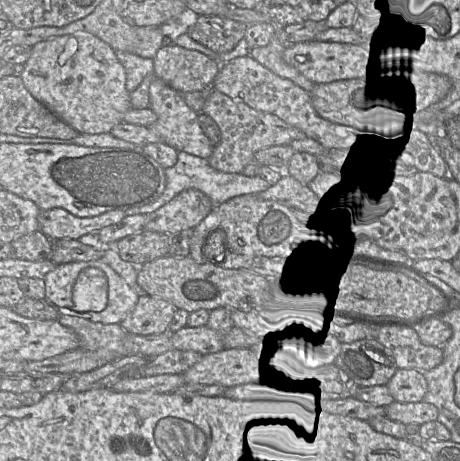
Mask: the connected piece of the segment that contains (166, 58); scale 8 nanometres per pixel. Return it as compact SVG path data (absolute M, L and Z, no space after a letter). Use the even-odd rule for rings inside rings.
M177 45L162 46L153 60L154 75L180 93L213 89L213 81L221 66L218 61L203 53Z

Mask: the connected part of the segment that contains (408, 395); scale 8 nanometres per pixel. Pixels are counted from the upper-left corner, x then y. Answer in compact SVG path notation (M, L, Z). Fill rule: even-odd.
M397 369L385 386L393 400L401 403L420 402L427 393L423 372L415 369Z

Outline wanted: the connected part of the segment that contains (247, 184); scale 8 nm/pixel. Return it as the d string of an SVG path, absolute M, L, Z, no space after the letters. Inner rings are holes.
M178 151L178 160L176 164L165 169L166 187L162 195L154 202L140 207L140 213L149 215L155 210L169 202L178 193L186 189L196 189L205 194L213 203L214 206L220 205L234 197L259 194L266 191L271 186L261 176L245 176L242 173L224 173L214 169L207 159L186 152Z

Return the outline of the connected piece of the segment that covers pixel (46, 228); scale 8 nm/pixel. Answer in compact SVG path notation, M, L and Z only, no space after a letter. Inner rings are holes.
M63 208L41 210L39 230L52 241L60 239L80 239L88 233L98 233L101 229L121 222L126 213L111 210L93 217L78 217Z

